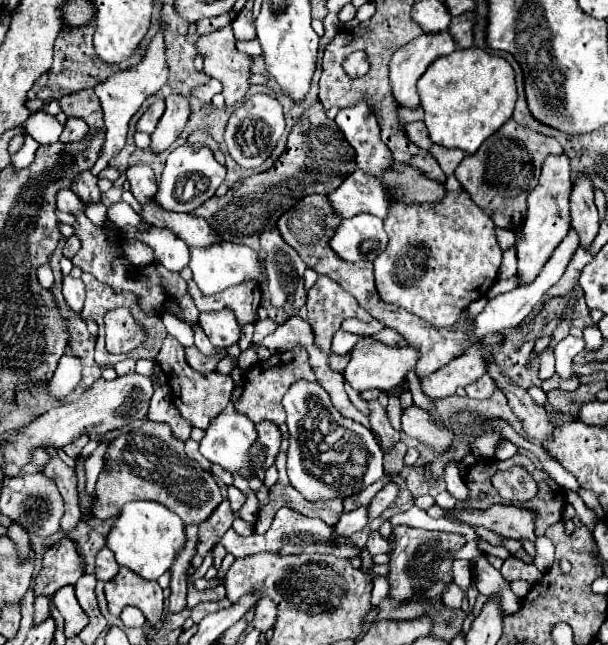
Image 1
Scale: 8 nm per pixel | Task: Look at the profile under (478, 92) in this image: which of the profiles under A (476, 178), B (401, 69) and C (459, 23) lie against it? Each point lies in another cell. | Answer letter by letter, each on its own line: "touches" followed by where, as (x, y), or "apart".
A: touches (488, 138)
B: touches (424, 72)
C: touches (463, 48)

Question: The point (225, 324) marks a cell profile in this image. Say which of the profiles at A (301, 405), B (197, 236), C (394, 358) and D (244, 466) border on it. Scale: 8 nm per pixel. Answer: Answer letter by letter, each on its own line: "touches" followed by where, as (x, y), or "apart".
A: apart
B: apart
C: apart
D: apart

